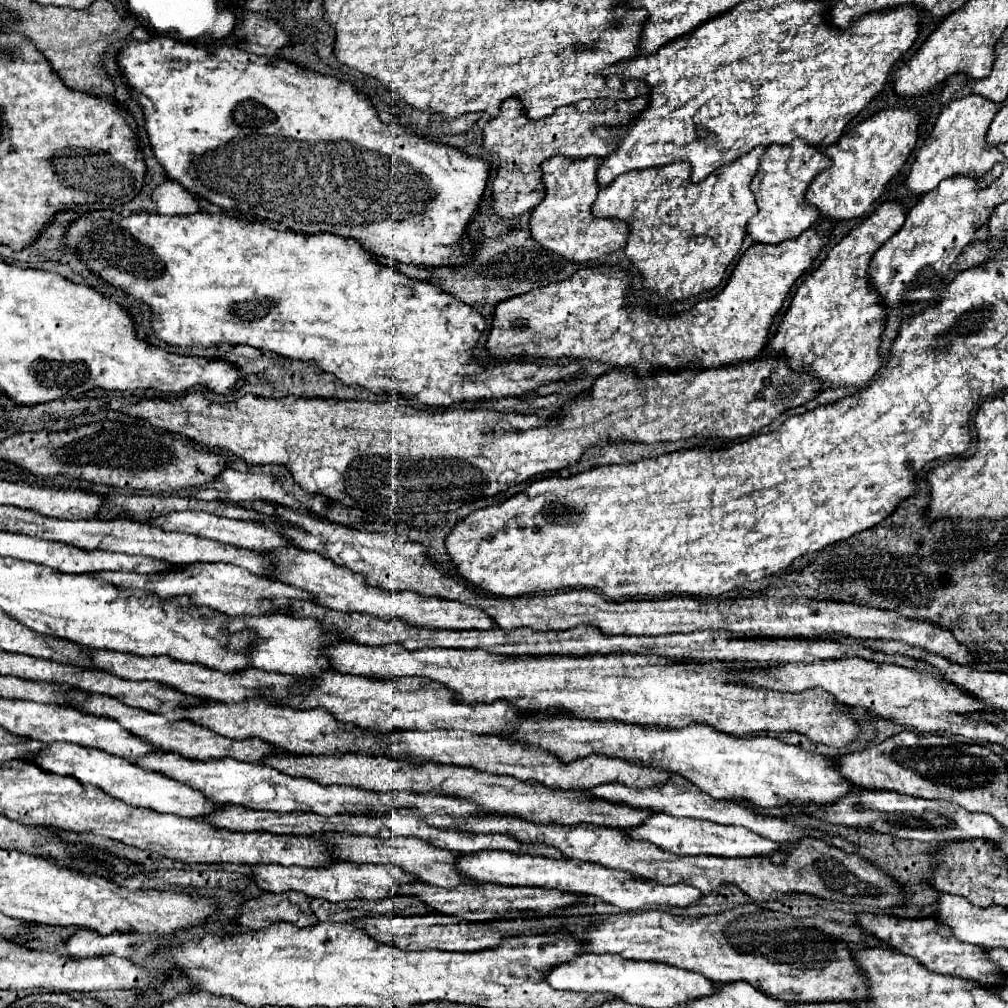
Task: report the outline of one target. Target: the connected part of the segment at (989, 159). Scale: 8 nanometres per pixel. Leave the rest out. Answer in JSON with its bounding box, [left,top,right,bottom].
[903,95,1001,195]

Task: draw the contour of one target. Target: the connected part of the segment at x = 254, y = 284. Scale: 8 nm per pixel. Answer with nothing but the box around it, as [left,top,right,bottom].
[63,209,579,407]

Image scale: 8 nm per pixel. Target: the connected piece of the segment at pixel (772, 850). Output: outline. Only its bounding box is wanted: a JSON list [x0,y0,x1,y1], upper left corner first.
[621,813,783,863]

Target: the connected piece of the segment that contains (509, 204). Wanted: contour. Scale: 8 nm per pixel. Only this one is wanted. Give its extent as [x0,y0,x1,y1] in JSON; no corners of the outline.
[483,95,645,219]

